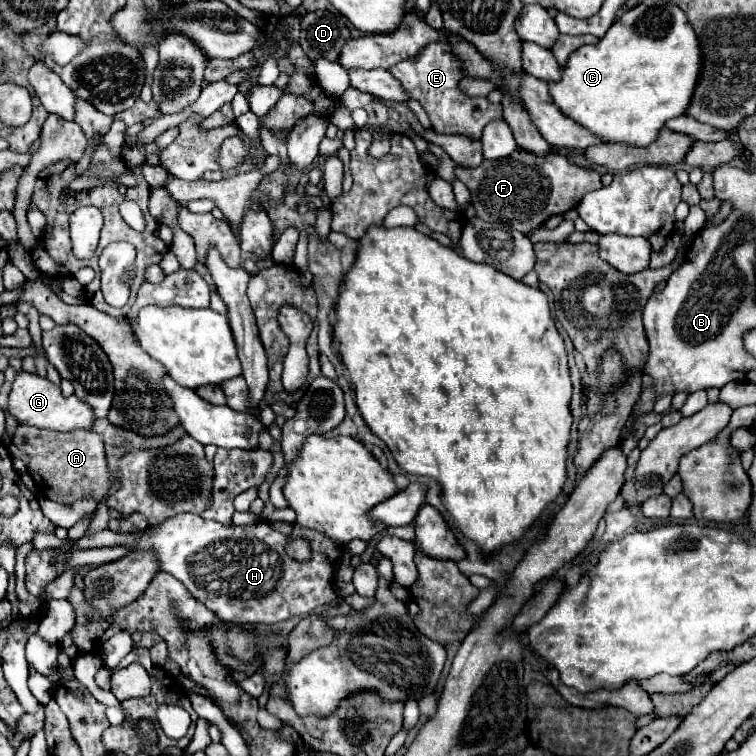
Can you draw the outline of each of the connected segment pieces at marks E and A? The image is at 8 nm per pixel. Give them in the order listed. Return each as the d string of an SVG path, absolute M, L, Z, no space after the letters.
M446 42L428 44L416 58L392 66L390 72L392 76L396 76L396 80L400 80L408 96L418 100L426 108L432 130L438 134L462 134L472 140L480 140L482 130L488 122L504 118L502 104L490 104L486 98L470 98L460 92L458 82L464 76Z
M20 426L14 436L14 444L30 456L30 474L34 482L54 502L72 504L80 500L86 492L92 492L92 496L100 500L110 486L110 470L104 458L104 442L102 436L94 430L52 432L36 426Z

